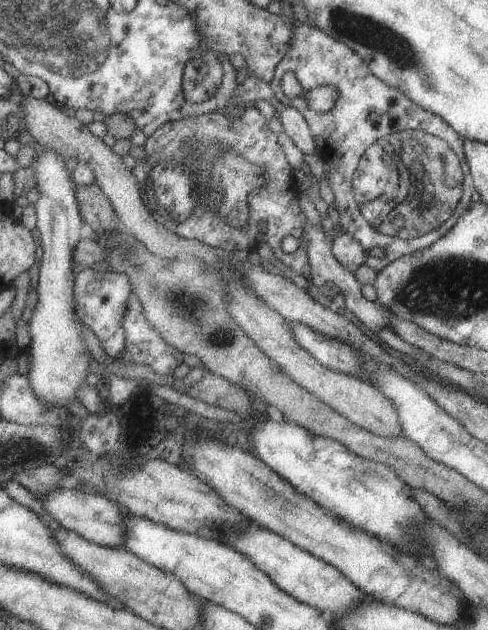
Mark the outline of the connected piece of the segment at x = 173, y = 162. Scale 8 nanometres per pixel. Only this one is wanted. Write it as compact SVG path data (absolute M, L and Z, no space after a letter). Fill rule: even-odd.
M250 106L244 110L240 118L222 116L220 112L210 112L210 114L190 114L186 118L166 122L146 138L142 150L144 156L134 160L134 168L130 170L130 174L140 188L140 200L144 200L144 208L148 208L152 220L156 220L164 230L184 240L196 240L210 248L228 250L228 254L240 252L244 248L254 250L258 242L264 240L270 246L278 268L292 270L294 274L300 276L312 272L304 246L300 246L298 252L292 254L284 254L280 248L282 240L288 236L300 240L302 224L306 218L296 204L298 192L290 190L294 186L294 176L292 176L294 168L288 164L282 148L278 146L278 134L272 134L268 130L266 118L258 110ZM222 152L238 154L248 164L264 168L262 172L264 184L260 188L252 188L246 194L246 220L240 228L226 226L216 216L216 212L196 204L196 196L210 196L210 192L198 194L198 190L194 190L194 184L198 182L196 174L198 170L208 170L222 156ZM280 212L282 212L282 236L260 236L258 222L260 220L278 222Z

